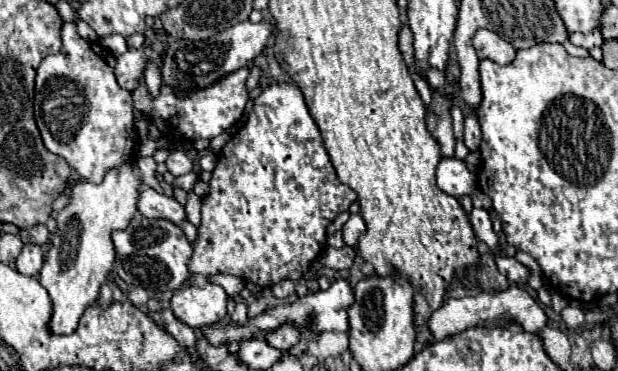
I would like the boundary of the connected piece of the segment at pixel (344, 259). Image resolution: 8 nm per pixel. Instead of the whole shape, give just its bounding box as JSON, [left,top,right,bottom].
[319,245,355,269]

